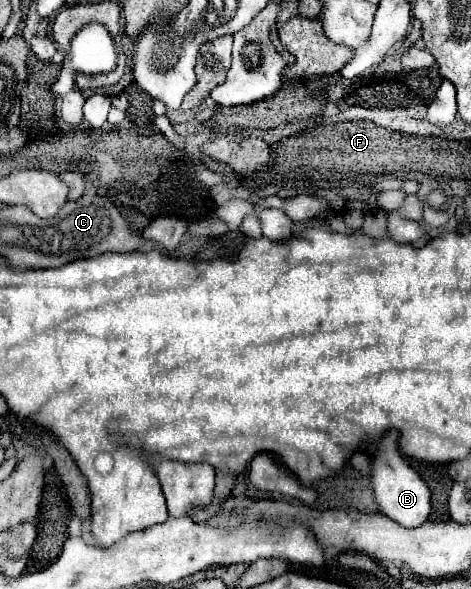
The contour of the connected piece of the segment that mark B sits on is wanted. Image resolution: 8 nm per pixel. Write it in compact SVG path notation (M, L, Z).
M389 432L379 444L377 444L377 452L373 458L373 490L375 490L375 500L381 508L381 512L385 516L389 516L391 520L409 526L409 528L417 528L421 526L429 514L431 514L431 492L427 488L427 484L421 480L421 476L409 466L409 462L399 454L397 450L397 434Z

